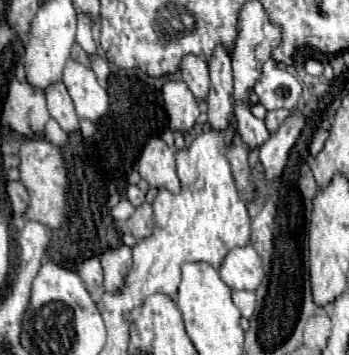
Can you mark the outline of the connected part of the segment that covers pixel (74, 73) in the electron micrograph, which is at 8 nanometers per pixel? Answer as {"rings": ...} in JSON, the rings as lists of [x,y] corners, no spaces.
{"rings":[[[69,60],[63,70],[63,84],[67,86],[67,92],[75,104],[79,118],[97,122],[107,114],[109,96],[105,88],[99,86],[93,70]]]}

